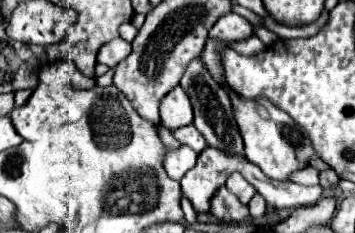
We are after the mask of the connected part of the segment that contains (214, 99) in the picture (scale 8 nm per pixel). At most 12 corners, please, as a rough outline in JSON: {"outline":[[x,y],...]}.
{"outline":[[200,58],[180,78],[208,146],[242,154],[228,94]]}

